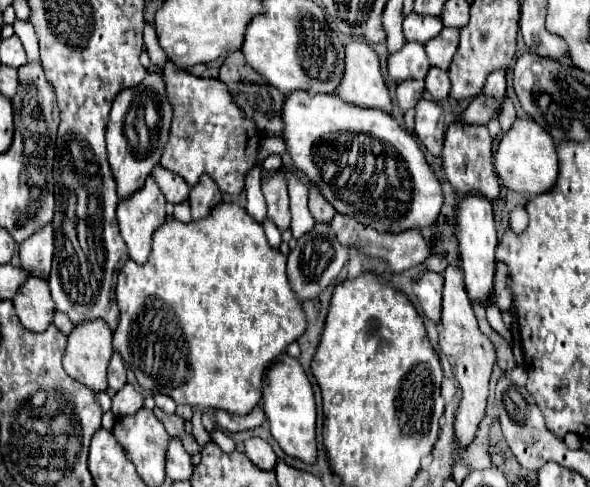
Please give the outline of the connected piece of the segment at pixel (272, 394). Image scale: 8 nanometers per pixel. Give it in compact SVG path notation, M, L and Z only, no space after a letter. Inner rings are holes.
M281 354L265 378L263 388L263 408L271 426L271 434L281 446L281 450L287 456L293 456L305 464L313 464L317 460L317 440L315 440L315 420L317 420L317 408L315 408L315 394L313 386L301 368L297 358L291 358L289 354Z

